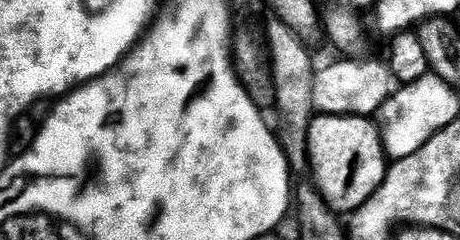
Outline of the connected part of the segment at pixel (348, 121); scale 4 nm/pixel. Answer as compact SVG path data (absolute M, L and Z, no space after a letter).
M317 115L308 128L306 157L312 163L315 191L337 214L351 214L363 206L380 188L390 167L382 132L366 116Z

